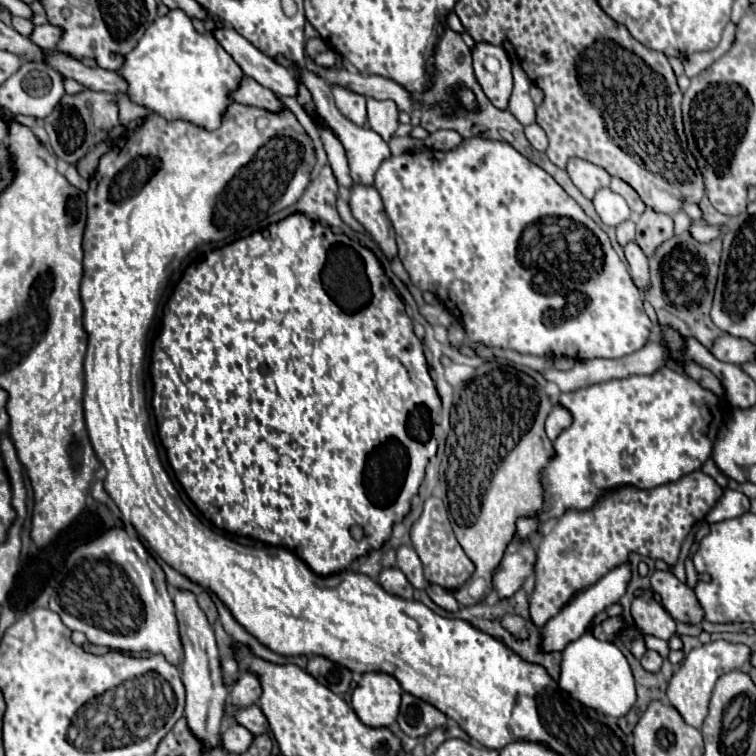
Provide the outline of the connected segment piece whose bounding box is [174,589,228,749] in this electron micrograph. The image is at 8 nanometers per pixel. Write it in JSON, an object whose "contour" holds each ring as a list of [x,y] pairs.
{"contour":[[[174,589],[176,617],[180,623],[180,639],[184,645],[184,663],[182,663],[182,683],[186,687],[186,719],[192,733],[204,743],[206,749],[216,747],[220,741],[220,723],[224,719],[224,703],[228,699],[228,689],[222,683],[220,655],[214,639],[214,631],[200,609],[196,595],[186,589]]]}

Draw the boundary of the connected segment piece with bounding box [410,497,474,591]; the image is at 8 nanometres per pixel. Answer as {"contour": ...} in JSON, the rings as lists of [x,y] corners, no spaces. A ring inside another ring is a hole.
{"contour":[[[438,497],[426,499],[424,511],[422,511],[420,519],[412,525],[410,535],[412,535],[412,547],[416,549],[422,565],[424,565],[424,577],[430,583],[436,583],[444,589],[454,591],[454,589],[458,589],[460,585],[464,585],[468,581],[468,577],[474,571],[474,563],[468,559],[468,555],[464,553],[464,549],[456,541],[442,499],[438,499]]]}

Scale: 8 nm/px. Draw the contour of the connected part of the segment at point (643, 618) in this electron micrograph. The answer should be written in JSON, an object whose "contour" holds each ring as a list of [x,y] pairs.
{"contour":[[[644,591],[642,597],[632,601],[632,619],[644,635],[658,639],[670,639],[676,633],[676,621],[662,609],[658,601],[652,599],[652,591]]]}

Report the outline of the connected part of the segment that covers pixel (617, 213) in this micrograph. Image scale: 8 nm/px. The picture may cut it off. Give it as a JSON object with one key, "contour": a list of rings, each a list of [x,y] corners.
{"contour":[[[602,187],[596,191],[592,205],[606,225],[620,225],[624,219],[632,217],[632,211],[630,211],[628,203],[624,201],[624,197],[614,193],[608,187]]]}

